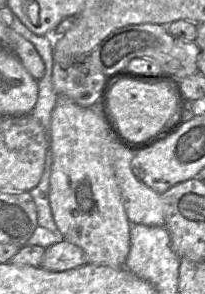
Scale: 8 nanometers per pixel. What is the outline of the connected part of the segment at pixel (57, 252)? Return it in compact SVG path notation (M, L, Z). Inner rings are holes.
M63 240L45 249L40 267L62 272L87 264L85 252L79 246Z

